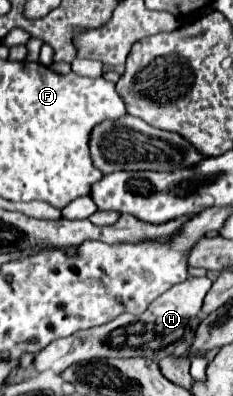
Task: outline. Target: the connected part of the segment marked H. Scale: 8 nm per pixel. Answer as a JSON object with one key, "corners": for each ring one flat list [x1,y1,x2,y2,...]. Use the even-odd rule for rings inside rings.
{"corners":[[187,278,185,282,179,282,171,286,165,294,155,298,149,308,139,314,121,314,113,322,81,330,69,338,59,338,45,346,41,354,35,358,35,370,53,370,55,374,61,374,67,366,91,358,131,358,131,356,143,356,143,358,163,358,167,354,173,354,175,344,191,342,193,330,197,330,201,322,201,306,203,298,211,288,209,278]]}

